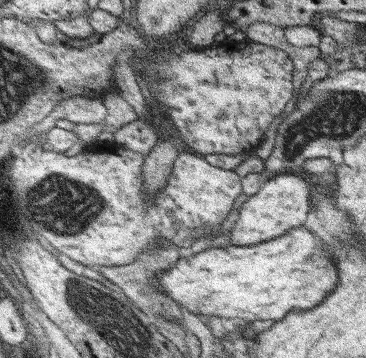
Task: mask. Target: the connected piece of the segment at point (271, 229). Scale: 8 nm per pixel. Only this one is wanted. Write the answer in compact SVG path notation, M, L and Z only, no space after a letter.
M280 173L273 178L264 178L259 191L249 196L241 205L239 218L228 234L233 235L234 246L253 246L285 236L290 230L307 222L307 214L313 206L313 184L303 176Z

